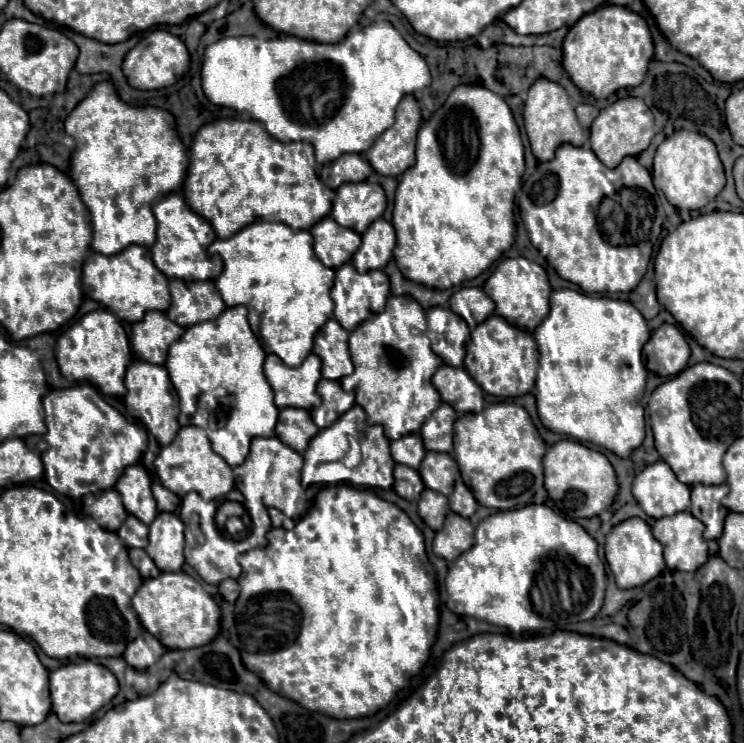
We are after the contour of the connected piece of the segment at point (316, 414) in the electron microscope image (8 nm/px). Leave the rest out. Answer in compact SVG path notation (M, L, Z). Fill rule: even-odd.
M320 379L318 395L322 397L322 405L312 409L312 419L320 429L330 427L342 413L354 407L354 393L346 393L340 387L340 381Z

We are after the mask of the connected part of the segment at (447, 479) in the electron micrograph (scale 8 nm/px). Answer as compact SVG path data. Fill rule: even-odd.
M428 451L418 473L420 473L420 477L428 489L440 491L442 495L450 495L454 481L458 477L458 465L446 453Z

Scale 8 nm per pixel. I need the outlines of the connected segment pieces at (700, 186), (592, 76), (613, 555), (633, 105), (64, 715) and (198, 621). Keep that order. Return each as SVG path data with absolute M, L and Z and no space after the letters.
M676 131L674 135L666 137L666 141L656 151L652 179L654 187L666 195L670 205L688 211L708 205L726 183L724 167L718 159L714 143L706 135L694 131Z
M602 5L584 15L570 27L562 45L562 65L566 73L580 91L590 93L594 99L606 99L618 89L640 85L652 55L654 45L646 21L638 13L616 5Z
M638 517L626 519L610 531L610 535L607 535L605 541L605 560L610 565L610 569L616 577L616 585L620 589L642 587L644 583L648 583L656 575L660 575L666 567L660 541L654 539L650 525Z
M626 97L600 111L590 129L590 143L592 151L606 167L618 167L624 157L640 155L650 145L654 133L654 115L646 103L638 97Z
M88 659L66 663L60 669L50 673L52 711L58 715L58 719L62 723L80 723L88 717L92 717L98 709L102 709L106 703L110 703L116 693L118 693L118 681L116 681L114 673Z
M178 571L178 573L160 573L154 579L146 579L140 589L132 597L134 611L140 617L140 623L148 633L152 633L164 647L168 649L194 649L210 643L220 629L220 607L214 603L214 599L202 589L202 585L192 579L188 573Z

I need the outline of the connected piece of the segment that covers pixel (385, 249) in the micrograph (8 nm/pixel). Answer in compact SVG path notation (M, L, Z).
M376 219L376 223L372 223L372 227L368 227L368 231L362 235L362 245L352 257L352 263L360 273L384 269L392 257L394 247L396 247L394 227L384 219Z

